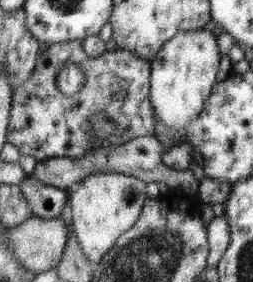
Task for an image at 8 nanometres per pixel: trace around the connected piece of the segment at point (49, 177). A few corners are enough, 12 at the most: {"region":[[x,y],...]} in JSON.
{"region":[[154,135],[119,147],[37,162],[27,174],[66,190],[95,173],[180,187],[199,200],[191,170],[162,162]]}

